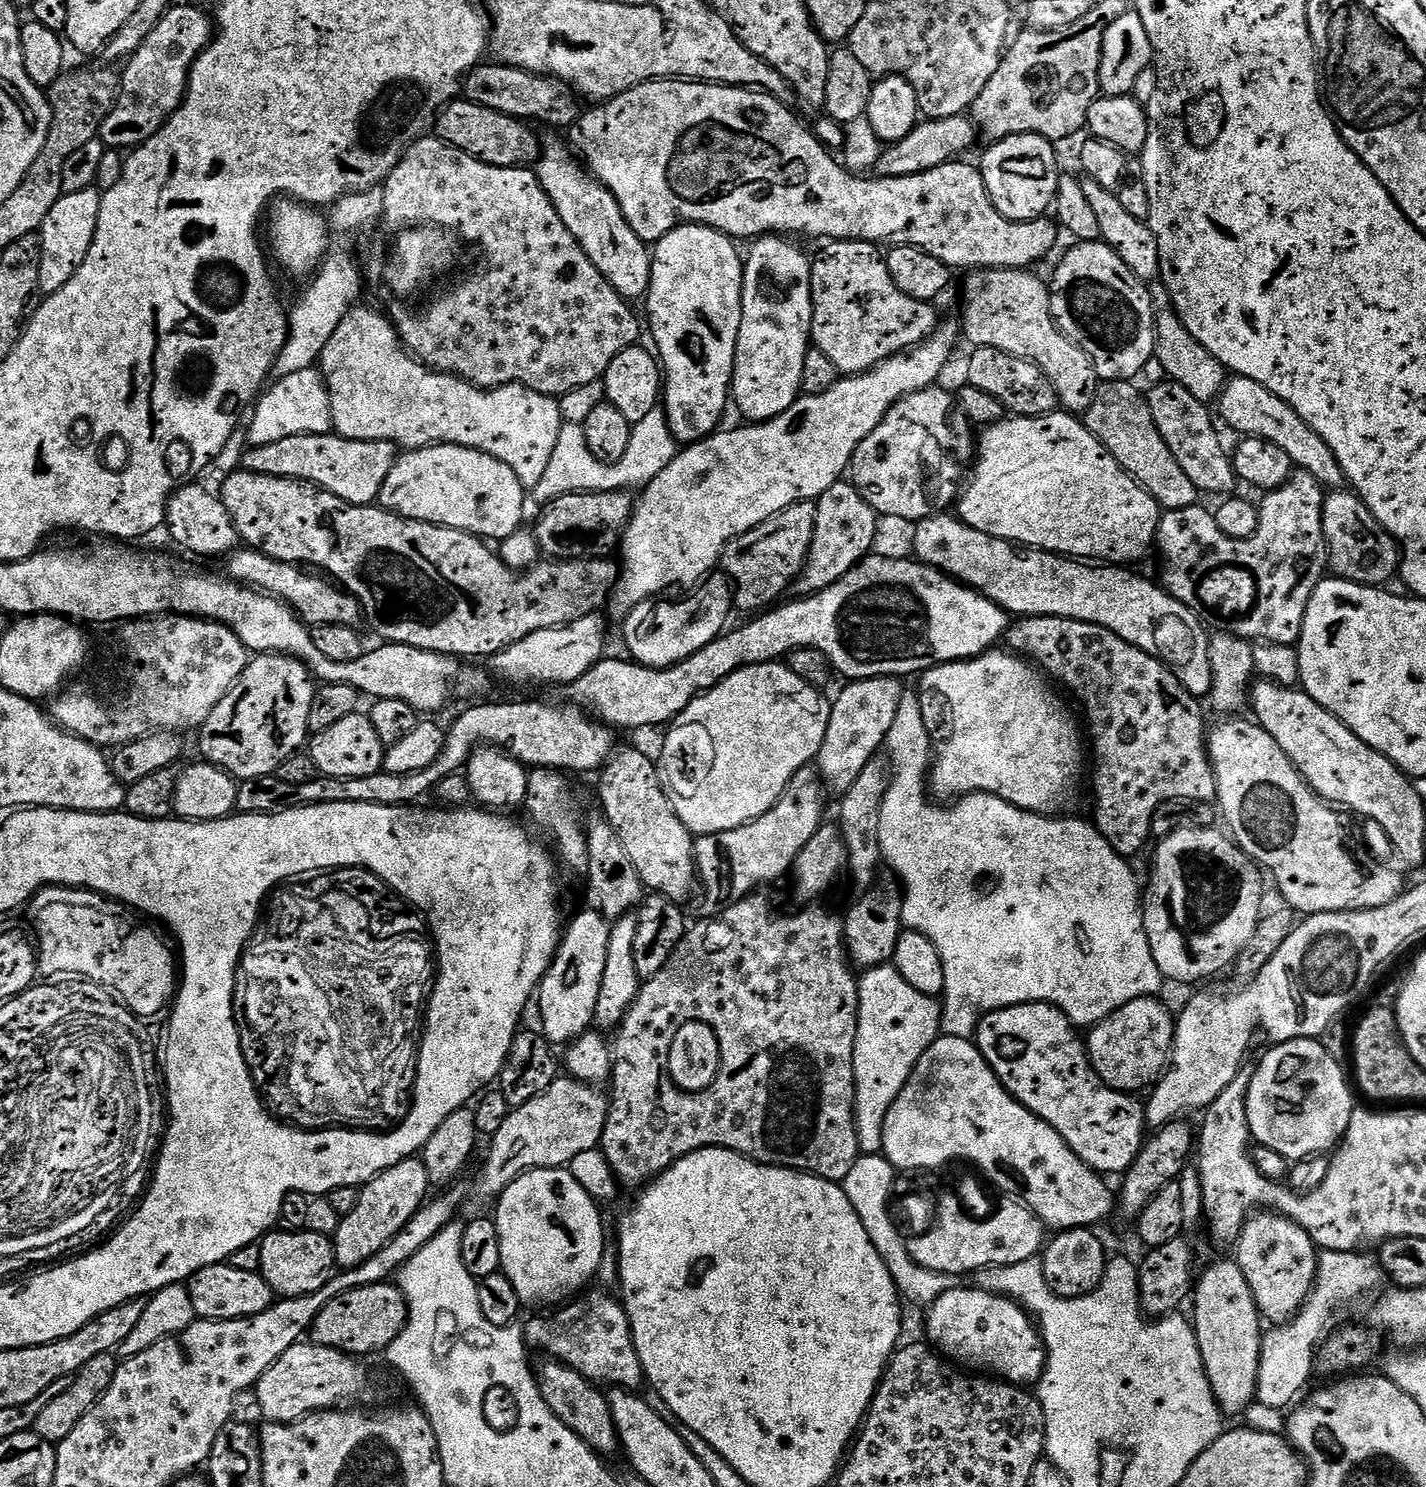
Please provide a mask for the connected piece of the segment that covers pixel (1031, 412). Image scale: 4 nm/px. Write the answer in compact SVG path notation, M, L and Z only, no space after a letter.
M973 347L971 351L967 383L998 398L998 402L1002 402L1004 409L1012 416L1047 416L1049 412L1057 411L1056 388L1037 364L993 348Z

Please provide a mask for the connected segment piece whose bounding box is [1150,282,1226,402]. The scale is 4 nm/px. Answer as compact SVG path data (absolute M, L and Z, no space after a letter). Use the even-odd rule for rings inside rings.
M1153 283L1150 291L1152 308L1156 312L1155 359L1158 364L1160 360L1161 366L1164 367L1163 375L1169 380L1186 386L1186 390L1190 390L1190 394L1194 394L1194 398L1205 402L1215 401L1224 391L1226 383L1224 364L1218 362L1218 358L1214 358L1214 354L1210 354L1210 350L1206 350L1206 346L1202 346L1202 342L1198 342L1198 338L1194 338L1194 334L1190 334L1190 330L1186 330L1186 326L1180 320L1180 315L1172 306L1172 299L1168 297L1164 283Z

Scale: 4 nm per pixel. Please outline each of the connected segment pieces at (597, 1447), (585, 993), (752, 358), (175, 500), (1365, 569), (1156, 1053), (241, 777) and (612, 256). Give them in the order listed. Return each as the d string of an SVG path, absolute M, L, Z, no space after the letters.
M551 1358L543 1362L545 1364L535 1369L534 1375L546 1406L550 1406L555 1416L566 1422L566 1426L570 1426L570 1430L574 1430L574 1434L578 1434L578 1438L582 1438L582 1442L586 1442L586 1446L590 1446L593 1452L607 1454L615 1448L617 1451L621 1442L614 1426L614 1414L610 1414L607 1395L570 1365Z
M599 910L591 911L578 913L569 924L567 921L556 957L538 985L539 1027L553 1046L571 1045L593 1027L596 1019L598 990L602 990L602 973L606 971L606 950L610 946L612 929Z
M769 234L761 236L755 241L756 244L744 260L744 289L742 290L742 326L738 330L738 346L734 358L734 374L732 375L732 386L730 389L730 400L736 408L745 416L748 422L763 422L773 420L774 417L782 415L794 401L799 400L802 393L800 383L802 382L802 362L806 358L810 347L810 333L812 331L812 260L796 244L791 244L791 239L780 234Z
M200 482L185 483L168 499L166 532L172 535L174 543L181 544L186 551L193 552L196 556L227 557L241 543L238 530L219 495L213 489L211 492L196 483Z
M1332 490L1324 498L1324 537L1328 547L1328 568L1339 579L1352 580L1355 584L1367 584L1369 586L1387 585L1391 576L1397 575L1402 553L1396 539L1377 522L1374 514L1360 501L1359 496L1351 490Z
M1143 996L1091 1025L1089 1032L1092 1033L1086 1036L1086 1051L1098 1078L1115 1092L1140 1094L1143 1088L1151 1089L1169 1067L1176 1021L1174 1012L1160 998Z
M260 654L255 658L249 659L246 670L238 678L238 682L226 694L226 698L222 698L222 702L218 702L218 706L214 706L210 718L206 718L206 722L201 724L198 729L198 735L200 735L200 752L204 755L201 757L209 764L217 764L223 772L229 772L231 776L235 776L237 781L240 782L253 780L259 776L273 775L276 768L282 766L282 762L286 762L286 758L290 758L290 754L299 752L305 747L306 741L310 736L308 730L308 723L310 722L310 702L314 702L314 694L316 693L317 687L317 681L314 679L312 673L308 671L308 667L306 667L302 661L293 658L293 656Z
M548 135L552 136L546 137L539 145L534 171L550 202L554 202L558 218L566 222L566 230L570 230L582 250L586 250L586 258L590 258L590 262L598 266L602 278L606 278L606 282L614 286L619 296L629 302L643 301L648 294L652 273L652 252L649 245L642 238L638 238L638 234L634 234L630 222L626 222L614 194L608 191L608 187L600 183L587 167L582 166L573 149L556 137L559 135Z

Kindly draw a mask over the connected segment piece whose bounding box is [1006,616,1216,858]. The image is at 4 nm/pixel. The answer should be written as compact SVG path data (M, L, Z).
M1061 616L1017 619L1006 633L1007 640L1007 647L1015 655L1039 666L1057 685L1065 684L1080 699L1088 719L1086 732L1092 735L1090 752L1096 755L1096 773L1092 776L1092 792L1096 797L1092 800L1091 819L1120 856L1133 858L1143 850L1144 843L1152 836L1152 815L1162 802L1174 798L1216 800L1216 779L1208 757L1201 701L1189 694L1161 660L1138 650L1138 646L1130 646L1130 642L1102 626Z

